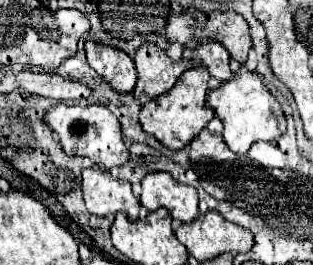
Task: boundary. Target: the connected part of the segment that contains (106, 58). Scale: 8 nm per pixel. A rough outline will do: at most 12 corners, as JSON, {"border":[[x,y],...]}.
{"border":[[86,42],[88,64],[120,94],[136,84],[132,58]]}

